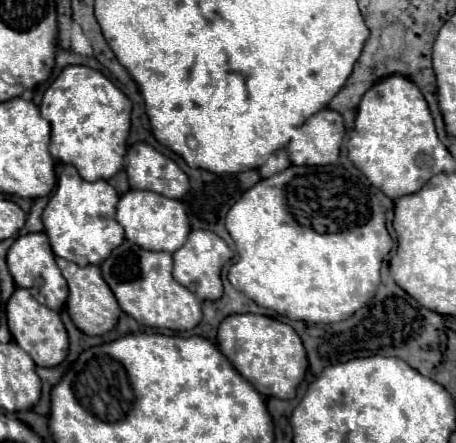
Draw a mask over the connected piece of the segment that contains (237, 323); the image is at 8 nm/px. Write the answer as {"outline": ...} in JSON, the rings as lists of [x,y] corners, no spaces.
{"outline":[[[229,315],[219,325],[217,345],[221,353],[235,365],[235,369],[255,385],[265,397],[293,399],[297,385],[303,381],[307,371],[307,355],[301,337],[287,323],[265,315]]]}

